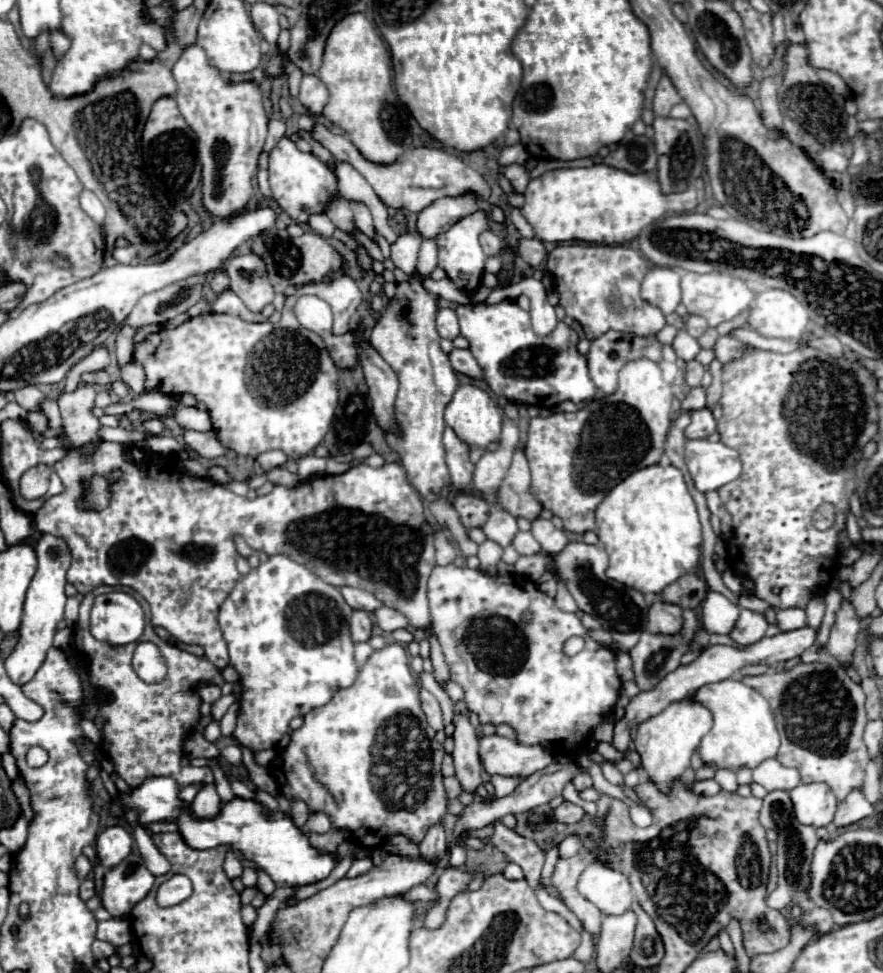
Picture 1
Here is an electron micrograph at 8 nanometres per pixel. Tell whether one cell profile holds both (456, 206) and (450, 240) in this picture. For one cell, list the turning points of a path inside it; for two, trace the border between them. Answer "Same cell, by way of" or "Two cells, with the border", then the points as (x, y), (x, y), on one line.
Two cells, with the border (436, 240), (437, 235), (450, 229), (459, 219), (465, 218), (467, 215), (473, 214), (478, 210), (488, 212), (492, 222)

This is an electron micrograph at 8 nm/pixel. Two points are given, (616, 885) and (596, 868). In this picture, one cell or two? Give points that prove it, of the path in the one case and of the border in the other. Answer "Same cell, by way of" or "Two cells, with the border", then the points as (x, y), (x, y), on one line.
Same cell, by way of (605, 879)

